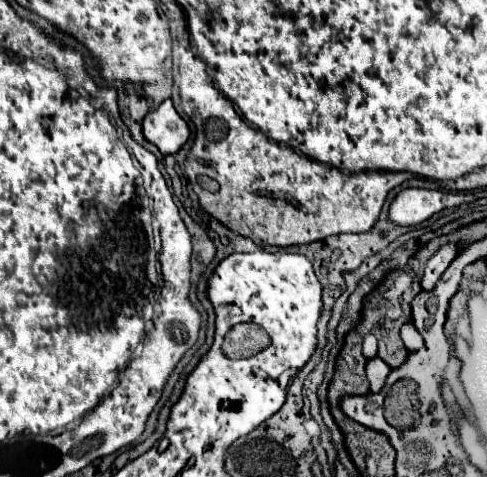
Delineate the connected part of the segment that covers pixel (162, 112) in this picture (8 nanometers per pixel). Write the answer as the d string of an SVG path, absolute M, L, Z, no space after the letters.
M164 100L156 110L148 112L142 120L142 132L148 142L158 146L162 154L174 154L188 140L188 124L174 110L172 100Z

